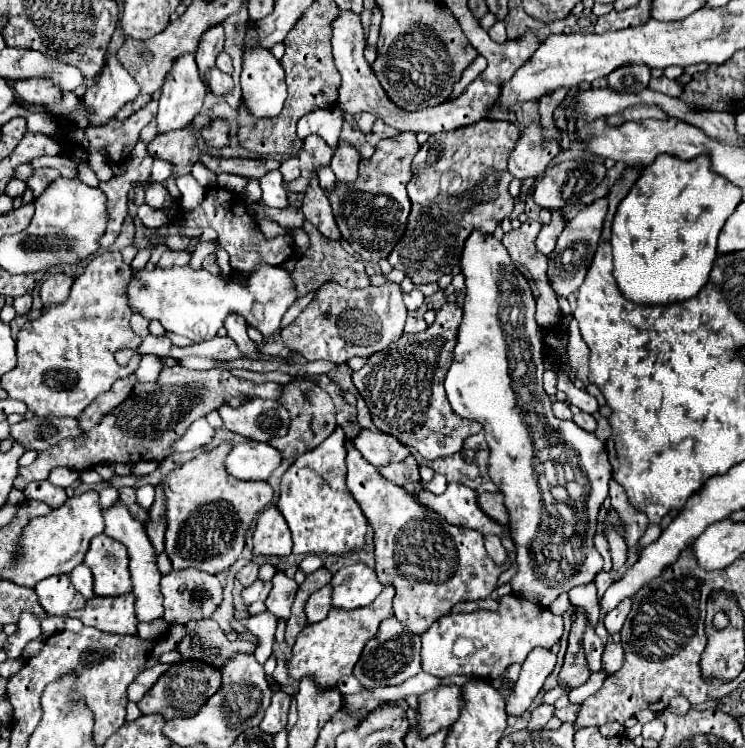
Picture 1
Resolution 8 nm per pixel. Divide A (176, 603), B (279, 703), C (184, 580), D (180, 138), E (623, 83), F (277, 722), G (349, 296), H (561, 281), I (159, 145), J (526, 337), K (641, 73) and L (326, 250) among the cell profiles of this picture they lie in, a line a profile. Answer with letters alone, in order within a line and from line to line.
A C
B F
D I
E K
G
H
J
L

